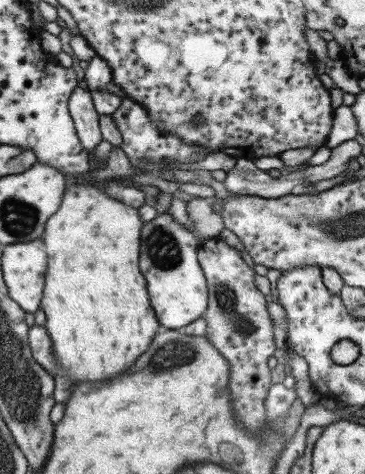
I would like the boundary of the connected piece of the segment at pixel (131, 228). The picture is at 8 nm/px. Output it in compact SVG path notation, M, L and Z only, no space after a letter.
M84 182L82 183L82 185L74 183L67 189L64 189L56 212L53 212L48 217L40 236L47 256L47 265L44 273L39 308L45 314L43 327L46 329L48 338L50 339L53 359L55 360L55 366L57 366L52 377L54 382L52 400L54 403L63 404L68 399L68 396L70 396L70 390L72 390L72 386L76 385L76 382L88 380L88 382L92 383L92 381L112 379L114 376L118 376L120 372L124 372L146 350L146 346L151 343L153 336L160 329L156 315L150 306L144 277L138 272L138 246L140 246L140 227L143 222L140 220L136 208L126 206L119 200L110 198L103 191L103 188L100 189L98 184L94 184L93 186L87 185L87 183L84 184Z

